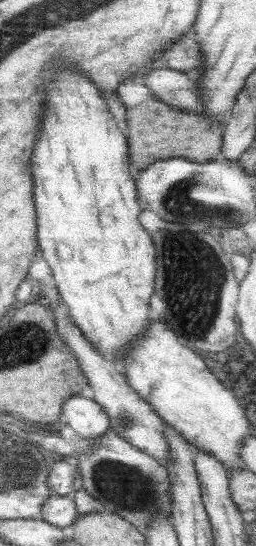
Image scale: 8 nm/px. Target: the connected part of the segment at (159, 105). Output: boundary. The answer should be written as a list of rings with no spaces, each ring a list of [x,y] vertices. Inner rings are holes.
[[[144,101],[126,109],[126,141],[128,141],[128,171],[136,177],[144,167],[166,159],[188,159],[206,163],[220,153],[222,125],[202,117],[196,111],[176,111],[162,101]]]

